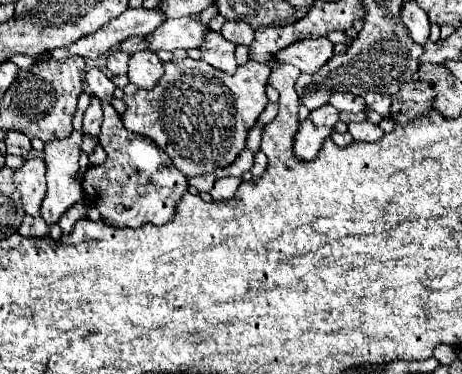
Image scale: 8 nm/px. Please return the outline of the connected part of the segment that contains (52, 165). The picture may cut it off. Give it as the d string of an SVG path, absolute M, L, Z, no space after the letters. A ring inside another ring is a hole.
M73 131L69 137L65 139L55 139L45 143L45 163L47 163L47 195L43 199L41 205L41 217L45 219L45 223L51 227L53 223L57 223L61 219L61 215L75 205L77 201L83 199L83 189L81 183L75 177L75 173L79 171L79 151L81 151L81 131Z

